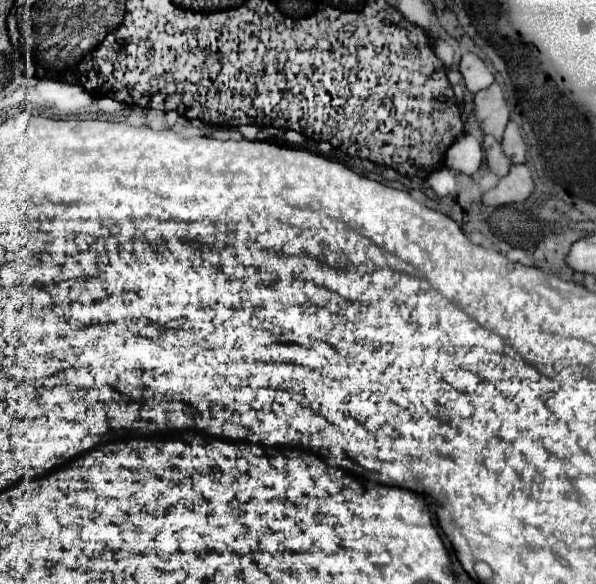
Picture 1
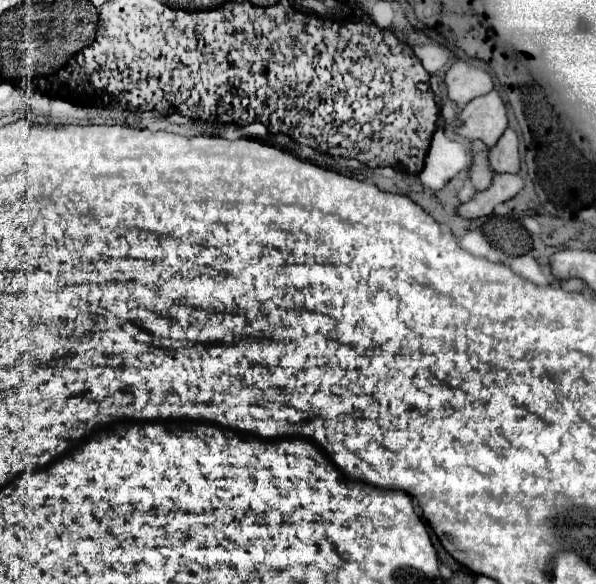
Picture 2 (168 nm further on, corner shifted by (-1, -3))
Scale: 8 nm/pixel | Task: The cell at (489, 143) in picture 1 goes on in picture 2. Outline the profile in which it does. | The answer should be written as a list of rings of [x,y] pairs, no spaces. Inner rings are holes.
[[[474,140],[472,152],[474,152],[474,164],[470,168],[470,180],[474,182],[476,190],[486,190],[494,180],[494,170],[492,170],[490,160],[488,160],[490,148],[484,142]]]

